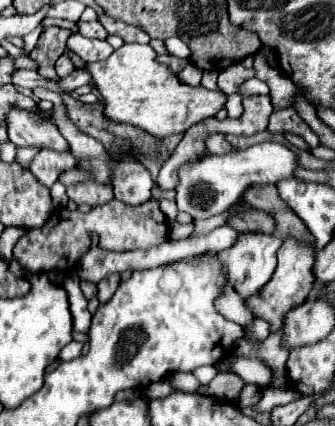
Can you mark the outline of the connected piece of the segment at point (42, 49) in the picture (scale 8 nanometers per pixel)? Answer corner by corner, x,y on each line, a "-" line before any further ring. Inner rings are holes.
49,26
41,32
37,46
29,52
29,58
35,60
41,68
41,76
45,78
57,78
55,74
55,60
67,50
65,42
71,36
69,30

